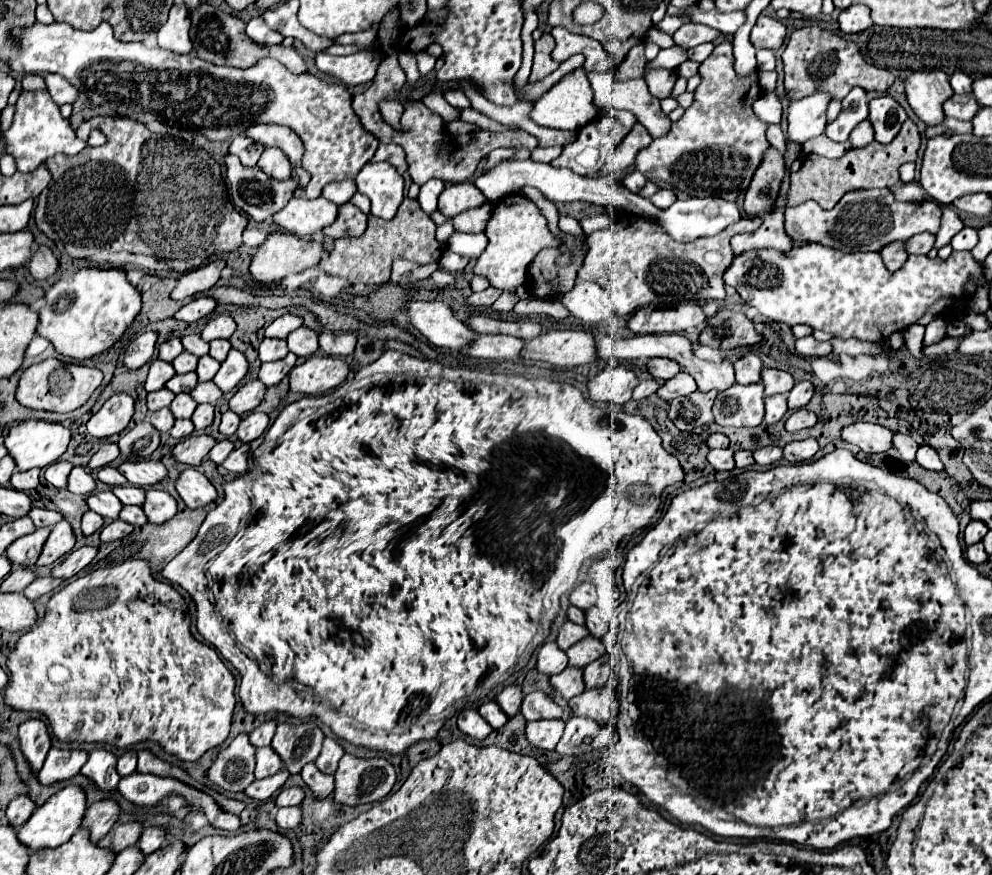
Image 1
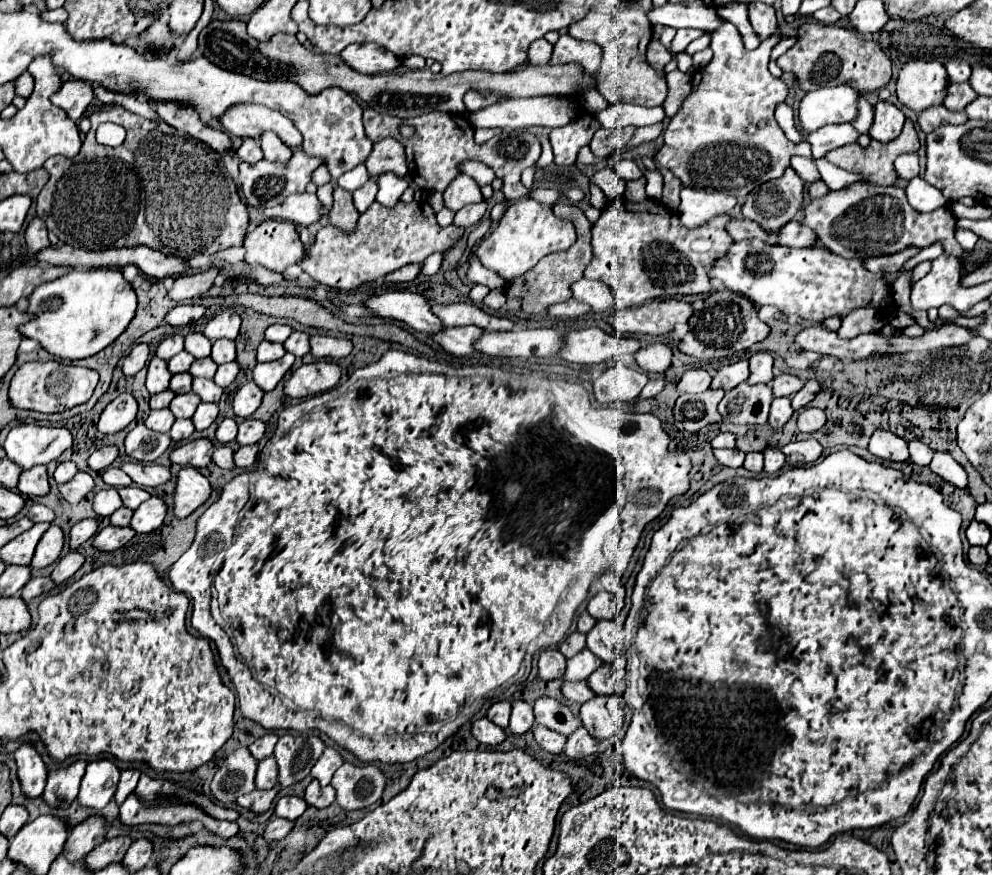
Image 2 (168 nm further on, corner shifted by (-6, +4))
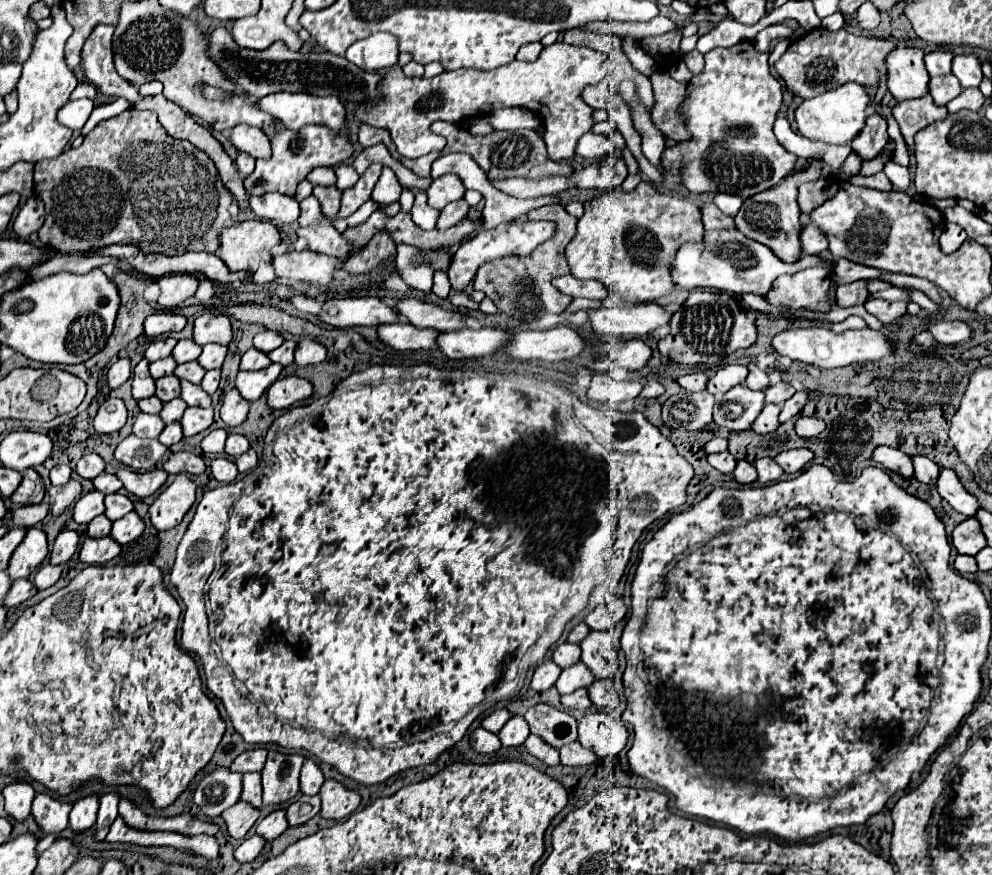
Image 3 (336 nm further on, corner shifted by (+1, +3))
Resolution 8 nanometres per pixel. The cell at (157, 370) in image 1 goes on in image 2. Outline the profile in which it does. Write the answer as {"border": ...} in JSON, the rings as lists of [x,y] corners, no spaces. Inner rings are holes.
{"border":[[[153,357],[149,361],[149,371],[147,371],[147,391],[151,395],[159,393],[159,391],[165,391],[169,387],[169,379],[171,379],[171,373],[167,371],[167,361],[159,359],[159,357]]]}

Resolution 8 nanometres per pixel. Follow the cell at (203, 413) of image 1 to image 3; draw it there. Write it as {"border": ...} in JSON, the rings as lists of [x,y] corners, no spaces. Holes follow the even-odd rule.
{"border":[[[186,408],[180,424],[186,438],[194,436],[212,424],[212,408]]]}

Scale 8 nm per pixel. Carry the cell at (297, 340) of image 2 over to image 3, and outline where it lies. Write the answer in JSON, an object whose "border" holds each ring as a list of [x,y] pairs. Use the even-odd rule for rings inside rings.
{"border":[[[286,340],[282,346],[278,346],[276,350],[268,352],[272,362],[278,362],[282,366],[288,366],[294,362],[294,350],[296,350],[296,342],[294,340]]]}

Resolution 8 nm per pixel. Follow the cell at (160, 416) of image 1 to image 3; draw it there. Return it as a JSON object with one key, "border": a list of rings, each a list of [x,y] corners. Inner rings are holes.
{"border":[[[140,412],[136,416],[136,422],[134,422],[134,428],[132,428],[132,434],[140,436],[140,438],[158,438],[160,432],[164,430],[164,422],[160,416],[150,416],[150,414],[144,414]]]}

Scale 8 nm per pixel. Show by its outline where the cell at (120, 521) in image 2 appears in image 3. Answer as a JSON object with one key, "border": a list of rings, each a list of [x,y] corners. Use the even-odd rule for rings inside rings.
{"border":[[[100,514],[98,518],[94,518],[94,520],[88,524],[88,536],[92,536],[92,538],[108,536],[110,530],[112,530],[112,520],[108,520],[106,514]]]}

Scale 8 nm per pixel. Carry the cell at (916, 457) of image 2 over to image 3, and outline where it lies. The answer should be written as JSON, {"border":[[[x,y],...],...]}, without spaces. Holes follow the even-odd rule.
{"border":[[[912,456],[912,466],[914,466],[914,476],[924,482],[924,484],[934,484],[936,482],[936,474],[938,474],[938,466],[926,458],[926,456]]]}

